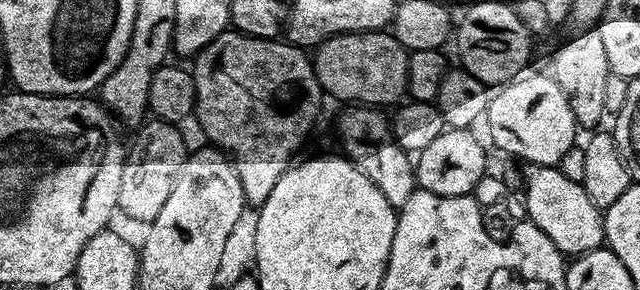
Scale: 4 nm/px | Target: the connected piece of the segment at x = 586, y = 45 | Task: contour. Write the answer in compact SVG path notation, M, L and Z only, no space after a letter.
M582 30L574 35L578 36L564 41L555 50L548 72L566 95L575 125L579 129L594 130L601 125L598 123L607 115L604 110L604 86L612 75L608 66L608 53L604 51L604 41L600 39L597 30Z

